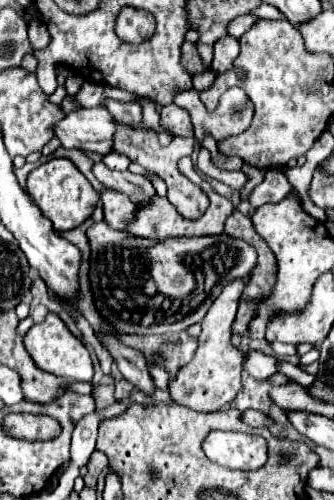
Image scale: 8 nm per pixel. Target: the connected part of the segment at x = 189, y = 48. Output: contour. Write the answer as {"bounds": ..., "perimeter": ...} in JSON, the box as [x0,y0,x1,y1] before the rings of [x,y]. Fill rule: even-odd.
{"bounds":[181,42,207,76],"perimeter":[[[185,42],[181,46],[181,54],[183,54],[183,68],[189,70],[193,76],[207,70],[207,68],[203,68],[203,64],[199,60],[199,54],[195,52],[195,44],[193,42]]]}

